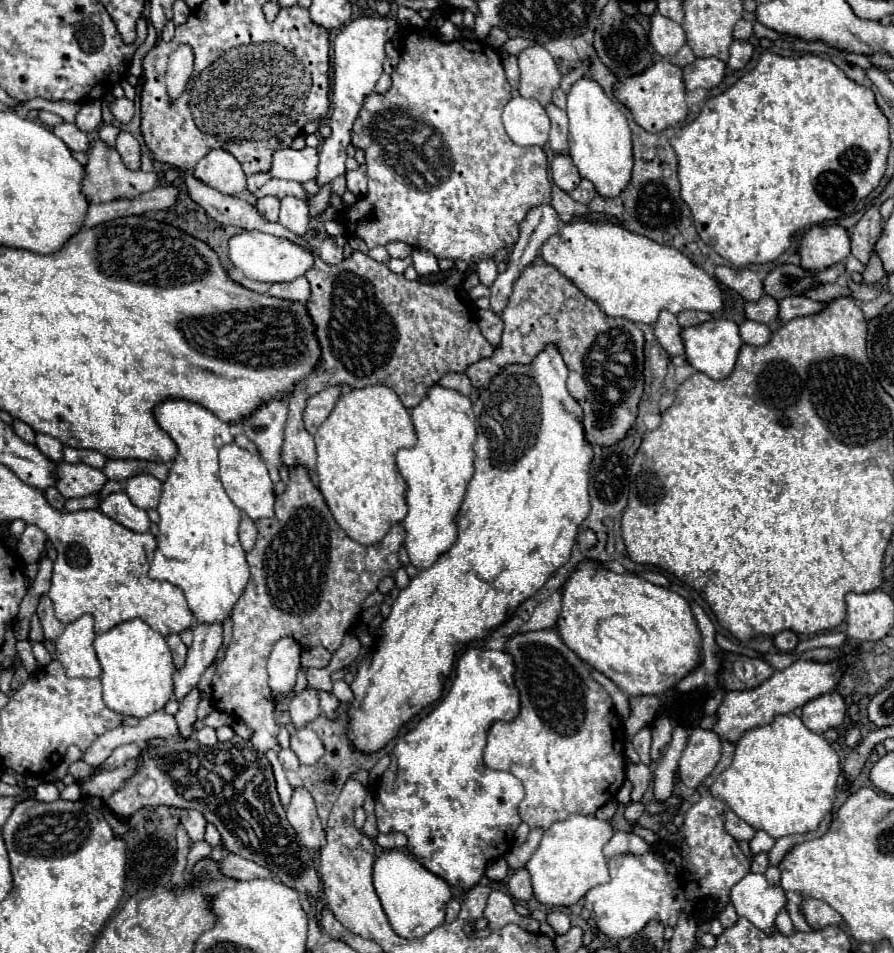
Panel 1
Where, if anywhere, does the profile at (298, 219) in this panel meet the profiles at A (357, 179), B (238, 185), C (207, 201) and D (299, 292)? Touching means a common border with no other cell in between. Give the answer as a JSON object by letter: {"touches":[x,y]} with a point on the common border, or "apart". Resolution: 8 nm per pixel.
{"A":"apart","B":"apart","C":{"touches":[288,229]},"D":"apart"}

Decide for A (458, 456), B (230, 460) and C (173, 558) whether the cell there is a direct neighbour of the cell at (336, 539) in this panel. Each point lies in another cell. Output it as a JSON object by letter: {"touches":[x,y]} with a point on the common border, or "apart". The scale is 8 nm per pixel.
{"A":{"touches":[405,533]},"B":{"touches":[273,511]},"C":{"touches":[245,584]}}

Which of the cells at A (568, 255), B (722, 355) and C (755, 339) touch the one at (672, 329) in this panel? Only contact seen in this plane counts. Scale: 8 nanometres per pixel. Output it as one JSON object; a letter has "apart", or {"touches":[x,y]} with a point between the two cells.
{"A":{"touches":[667,311]},"B":{"touches":[681,340]},"C":"apart"}

